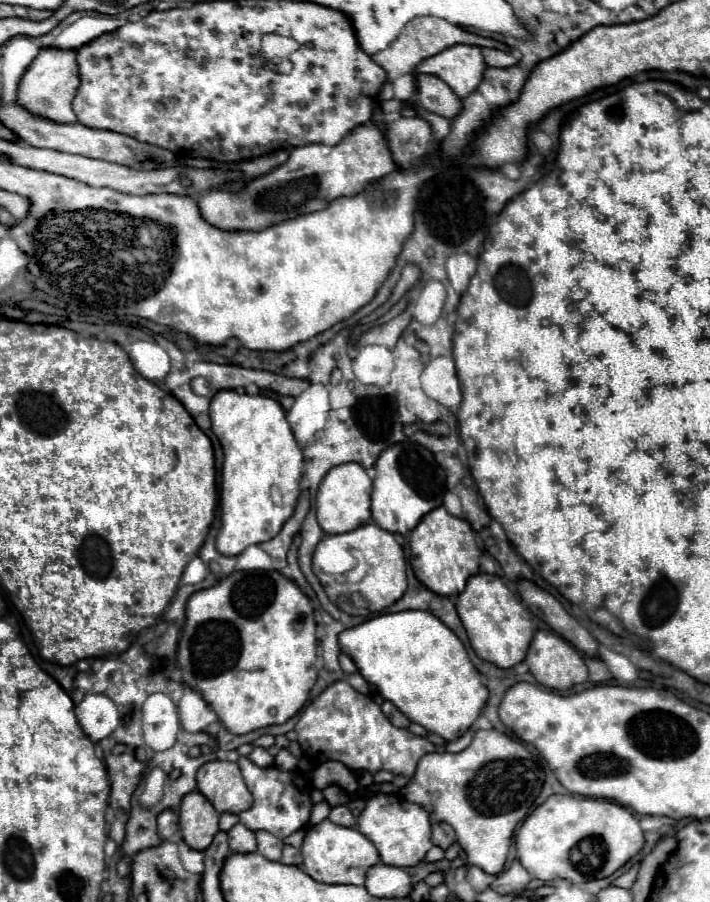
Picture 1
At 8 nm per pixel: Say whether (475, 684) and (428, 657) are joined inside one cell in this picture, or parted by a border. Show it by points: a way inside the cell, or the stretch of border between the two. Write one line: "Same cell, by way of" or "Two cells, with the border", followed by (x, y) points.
Same cell, by way of (463, 685)

